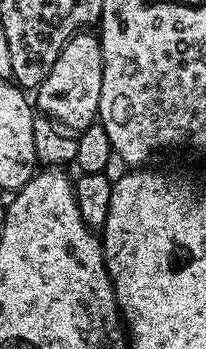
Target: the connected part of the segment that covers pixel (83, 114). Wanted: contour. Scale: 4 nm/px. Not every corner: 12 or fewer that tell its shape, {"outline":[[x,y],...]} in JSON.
{"outline":[[73,33],[35,108],[65,130],[97,120],[102,47]]}

